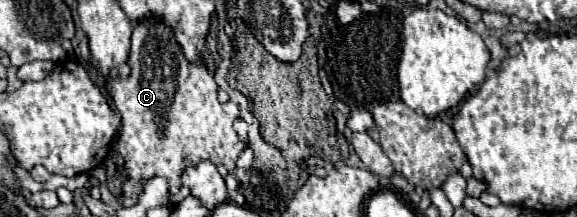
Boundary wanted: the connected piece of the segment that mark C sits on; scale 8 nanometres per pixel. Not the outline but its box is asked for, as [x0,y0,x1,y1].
[108,19,244,195]

